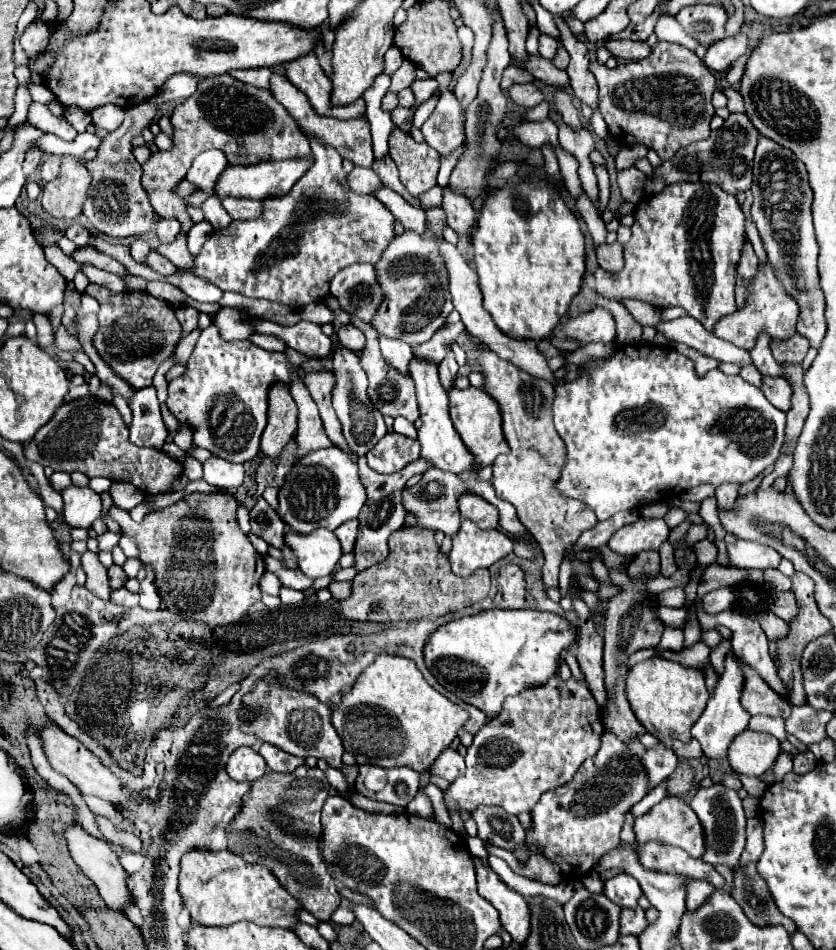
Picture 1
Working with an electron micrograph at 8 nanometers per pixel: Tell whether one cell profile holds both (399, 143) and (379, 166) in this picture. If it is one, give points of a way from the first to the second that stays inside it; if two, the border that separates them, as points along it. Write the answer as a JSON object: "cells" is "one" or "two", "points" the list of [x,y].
{"cells":"two","points":[[389,153],[391,159],[398,167],[400,182],[406,187],[409,195],[419,198]]}

